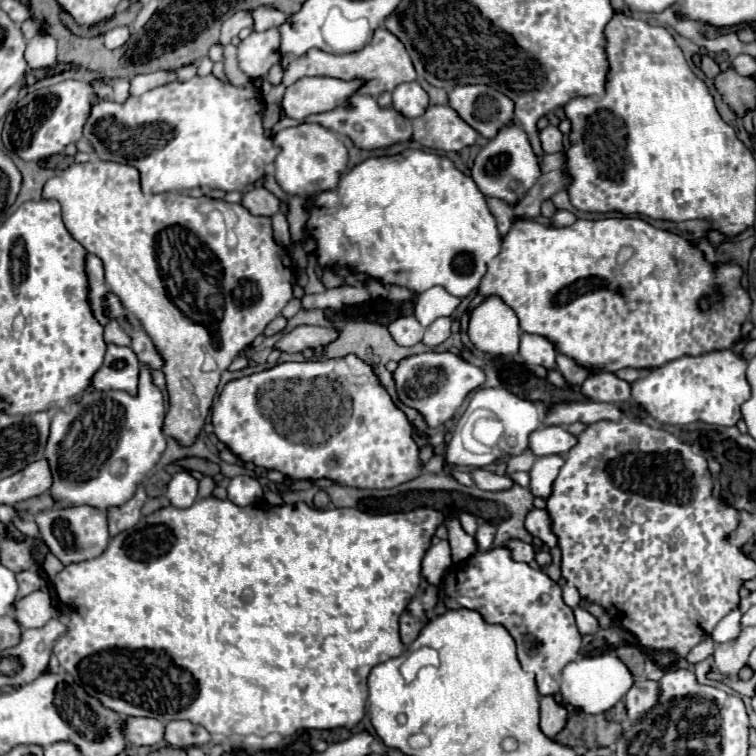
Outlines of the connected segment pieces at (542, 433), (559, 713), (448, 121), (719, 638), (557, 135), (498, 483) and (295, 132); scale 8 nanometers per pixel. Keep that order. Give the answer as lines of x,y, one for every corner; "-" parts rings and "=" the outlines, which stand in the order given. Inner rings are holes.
542,426
530,436
530,450
536,456
566,454
570,448
576,446
576,442
578,438
562,426
=
552,696
540,698
540,730
554,738
566,724
566,710
554,702
=
432,106
412,120
414,140
424,148
460,152
476,142
478,132
468,126
450,106
=
736,608
726,618
722,618
712,632
712,640
714,642
728,642
730,638
736,638
738,630
742,628
740,626
740,616
742,616
742,612
=
546,126
540,130
540,142
546,142
546,154
556,154
562,150
562,132
556,126
=
476,468
470,472
474,484
480,488
480,490
492,490
492,492
498,492
498,490
506,490
506,486
510,486
510,478
508,476
498,476
494,472
488,472
488,470
482,470
482,468
=
302,124
298,128
280,130
274,136
280,154
276,156
276,182
290,196
312,198
320,192
338,188
338,180
348,166
348,150
342,144
340,136
318,124

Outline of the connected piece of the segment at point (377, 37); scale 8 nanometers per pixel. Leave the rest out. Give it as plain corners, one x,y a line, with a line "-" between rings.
380,26
374,32
374,38
368,46
364,46
360,52
354,54
328,54
316,48
310,48
306,54
296,56
288,62
286,70
284,70
284,80
280,86
274,86
264,100
270,104
280,104
284,90
294,84
298,78
304,76
330,76
330,78
340,78
340,80
354,80
354,78
364,78
366,86
362,88
362,94
370,94
370,96
378,96
380,92
392,92
398,84
404,82
412,82
416,80
416,70
412,66
410,56
406,54
406,48
402,46
402,42
390,34
384,26

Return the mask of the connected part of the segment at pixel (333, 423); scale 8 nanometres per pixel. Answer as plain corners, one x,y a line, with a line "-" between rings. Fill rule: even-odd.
353,354
344,356
344,358
330,358
330,360
284,362
284,364
276,364
274,368
268,368
264,372
232,380
224,386
224,390
218,396
218,402
212,406
211,423
214,424
214,434
218,436
218,440
224,442
242,462
250,462
250,464
262,466
266,470
278,470
292,480
328,478
340,486
352,486
352,488
360,488
360,490
374,490
374,488
384,490
384,488
394,488
398,484
410,482
422,474
422,462
418,458
418,444
412,438
412,426
410,426
406,414
400,408
396,408
396,404
392,402
386,388
380,384
374,370

